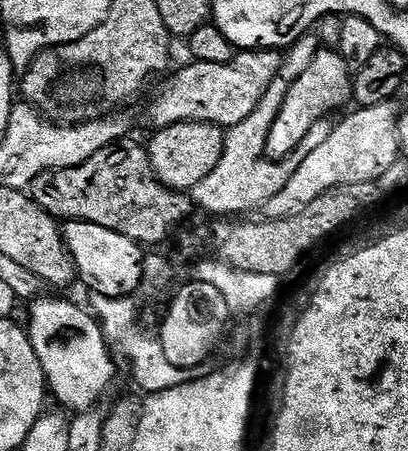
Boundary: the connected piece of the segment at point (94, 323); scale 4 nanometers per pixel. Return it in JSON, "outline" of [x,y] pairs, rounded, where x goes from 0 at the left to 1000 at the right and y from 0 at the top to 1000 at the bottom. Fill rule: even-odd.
{"outline":[[[96,661],[71,676],[74,718],[69,743],[88,776],[88,794],[108,812],[108,829],[120,867],[154,896],[154,907],[174,905],[174,916],[218,914],[230,896],[270,860],[279,843],[279,798],[270,792],[272,765],[260,761],[260,743],[250,738],[250,721],[218,690],[189,683],[172,665],[113,665]]]}

